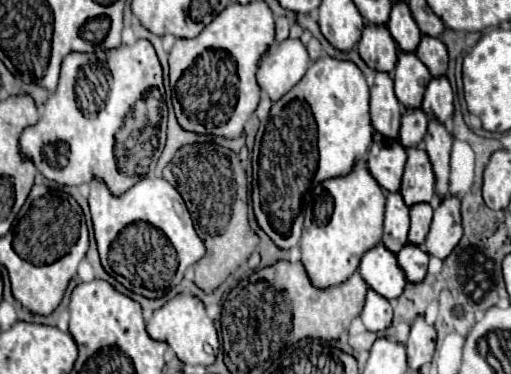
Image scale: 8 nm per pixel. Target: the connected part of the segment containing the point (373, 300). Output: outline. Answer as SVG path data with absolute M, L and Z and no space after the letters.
M368 288L366 304L364 304L364 310L362 310L360 318L362 318L364 326L370 332L380 332L380 330L388 328L390 322L392 322L392 304L390 304L390 300L386 300L384 296L378 296L378 292Z

